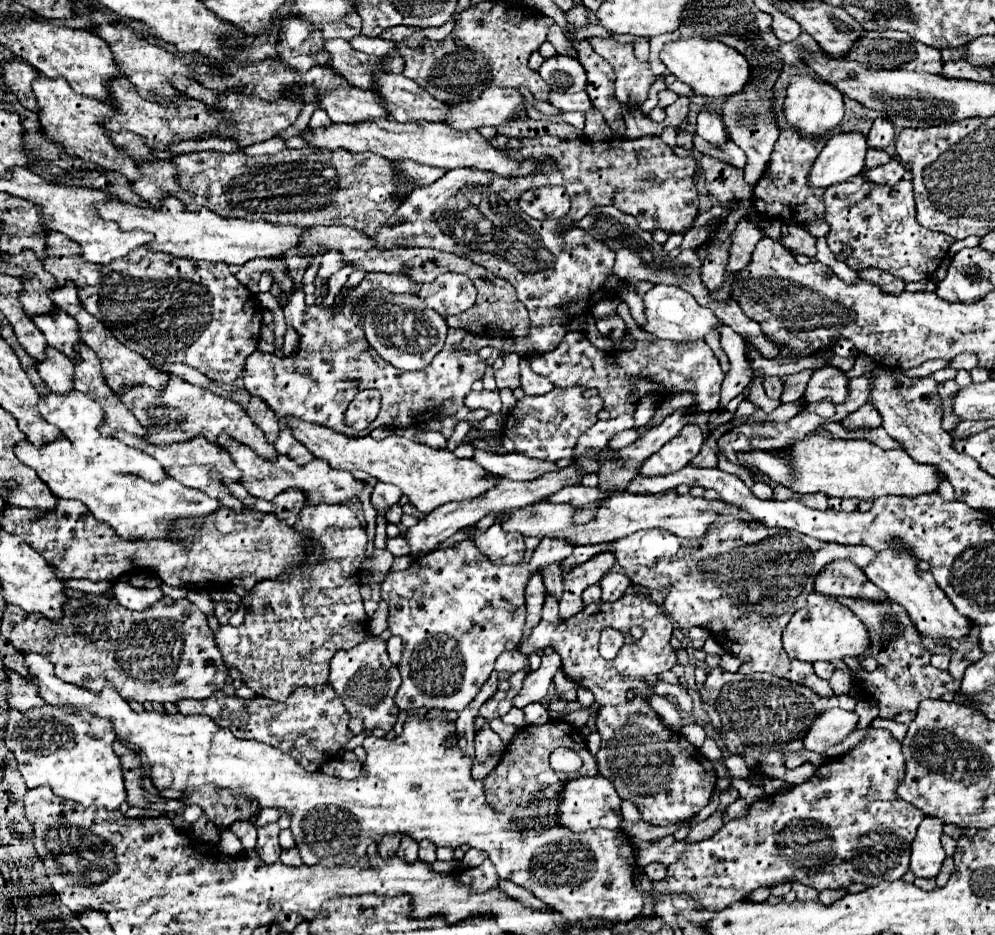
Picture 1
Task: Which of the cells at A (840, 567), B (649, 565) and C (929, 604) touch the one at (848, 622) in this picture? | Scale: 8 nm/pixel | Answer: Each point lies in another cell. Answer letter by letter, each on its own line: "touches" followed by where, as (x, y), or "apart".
A: touches (821, 593)
B: touches (785, 627)
C: apart

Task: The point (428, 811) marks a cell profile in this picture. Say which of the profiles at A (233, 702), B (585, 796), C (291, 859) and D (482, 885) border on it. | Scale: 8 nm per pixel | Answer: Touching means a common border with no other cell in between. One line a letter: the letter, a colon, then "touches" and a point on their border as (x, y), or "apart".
A: touches (251, 739)
B: touches (588, 829)
C: touches (300, 854)
D: touches (494, 866)

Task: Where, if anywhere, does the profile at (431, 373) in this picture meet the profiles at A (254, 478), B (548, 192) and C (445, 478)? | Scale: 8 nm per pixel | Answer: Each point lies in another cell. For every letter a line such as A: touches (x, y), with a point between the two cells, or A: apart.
A: touches (293, 459)
B: apart
C: touches (316, 423)

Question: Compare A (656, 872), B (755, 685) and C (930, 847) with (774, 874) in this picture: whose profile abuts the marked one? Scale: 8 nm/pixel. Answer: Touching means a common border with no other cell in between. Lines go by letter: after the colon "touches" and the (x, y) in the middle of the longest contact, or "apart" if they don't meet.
A: touches (663, 878)
B: touches (808, 779)
C: touches (911, 843)

